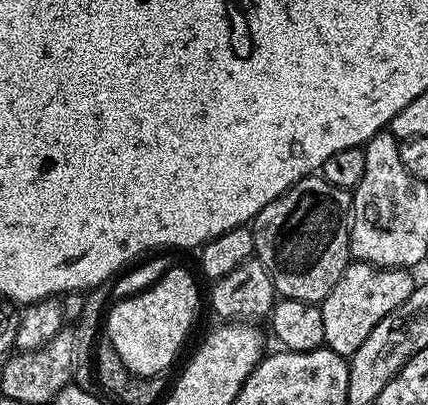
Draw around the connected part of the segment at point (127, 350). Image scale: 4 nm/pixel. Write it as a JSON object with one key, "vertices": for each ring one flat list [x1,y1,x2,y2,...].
{"vertices":[[167,269,148,289,117,302,108,311,106,340,121,355,129,371,153,377,166,374,174,363,199,309,199,285,192,273,187,269]]}

